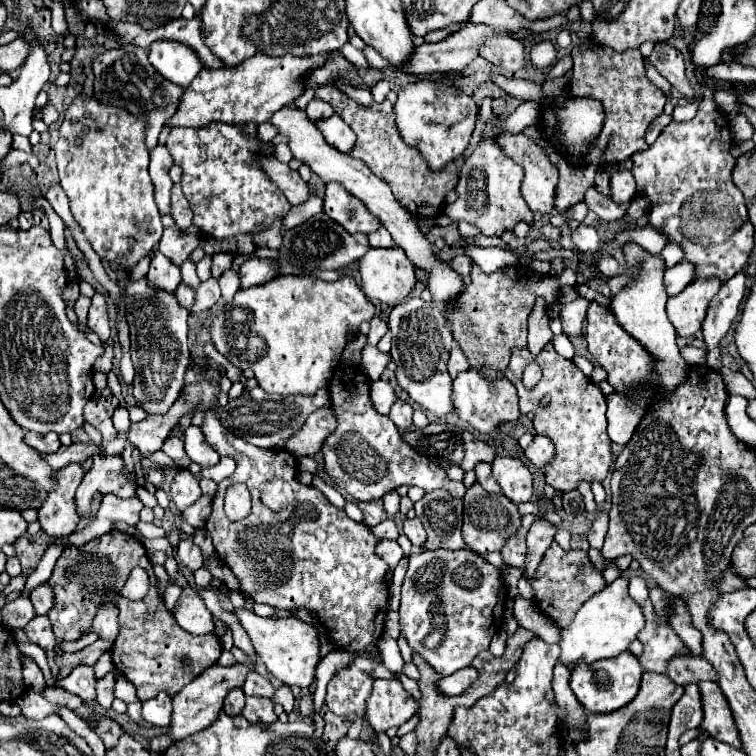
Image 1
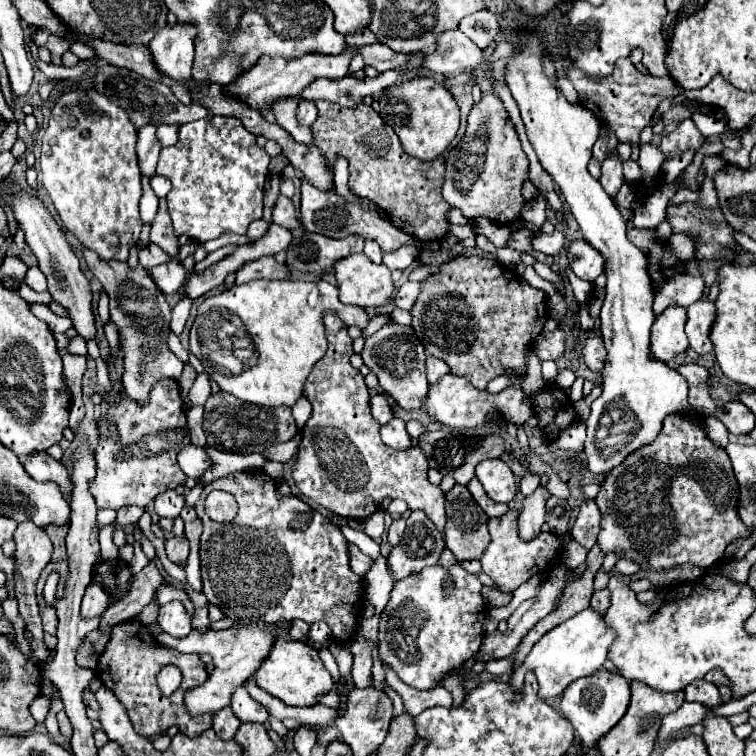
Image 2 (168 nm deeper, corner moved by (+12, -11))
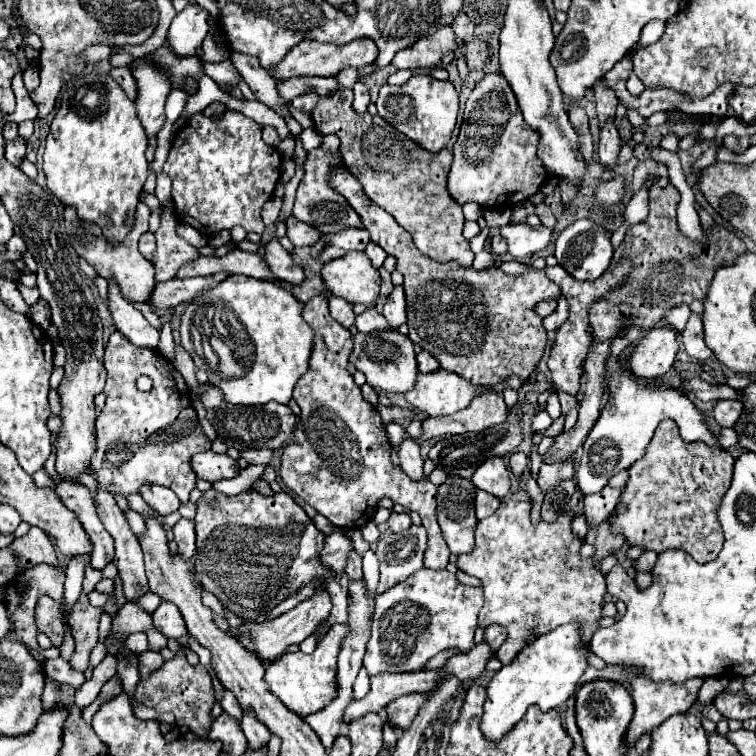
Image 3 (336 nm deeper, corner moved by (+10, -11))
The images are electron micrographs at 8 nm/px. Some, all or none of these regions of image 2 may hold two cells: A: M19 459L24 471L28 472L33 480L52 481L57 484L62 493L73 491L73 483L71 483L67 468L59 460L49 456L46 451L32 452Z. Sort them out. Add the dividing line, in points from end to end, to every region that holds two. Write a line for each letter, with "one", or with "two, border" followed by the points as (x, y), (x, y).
A: one

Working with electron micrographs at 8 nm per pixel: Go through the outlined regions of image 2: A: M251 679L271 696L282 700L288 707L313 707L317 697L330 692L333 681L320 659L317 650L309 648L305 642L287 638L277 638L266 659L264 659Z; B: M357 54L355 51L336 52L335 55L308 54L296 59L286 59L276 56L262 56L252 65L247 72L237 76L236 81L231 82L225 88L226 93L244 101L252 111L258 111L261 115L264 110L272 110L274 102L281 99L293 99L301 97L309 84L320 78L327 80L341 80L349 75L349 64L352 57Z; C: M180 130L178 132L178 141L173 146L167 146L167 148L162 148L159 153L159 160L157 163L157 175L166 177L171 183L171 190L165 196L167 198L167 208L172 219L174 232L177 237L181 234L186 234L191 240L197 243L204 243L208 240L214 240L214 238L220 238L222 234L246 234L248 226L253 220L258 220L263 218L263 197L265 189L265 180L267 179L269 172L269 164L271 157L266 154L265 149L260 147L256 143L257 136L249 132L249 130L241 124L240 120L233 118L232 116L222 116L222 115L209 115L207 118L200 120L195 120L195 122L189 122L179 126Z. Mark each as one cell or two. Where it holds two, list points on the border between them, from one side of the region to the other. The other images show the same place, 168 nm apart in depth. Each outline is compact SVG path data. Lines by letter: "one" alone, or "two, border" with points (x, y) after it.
A: one
B: one
C: one

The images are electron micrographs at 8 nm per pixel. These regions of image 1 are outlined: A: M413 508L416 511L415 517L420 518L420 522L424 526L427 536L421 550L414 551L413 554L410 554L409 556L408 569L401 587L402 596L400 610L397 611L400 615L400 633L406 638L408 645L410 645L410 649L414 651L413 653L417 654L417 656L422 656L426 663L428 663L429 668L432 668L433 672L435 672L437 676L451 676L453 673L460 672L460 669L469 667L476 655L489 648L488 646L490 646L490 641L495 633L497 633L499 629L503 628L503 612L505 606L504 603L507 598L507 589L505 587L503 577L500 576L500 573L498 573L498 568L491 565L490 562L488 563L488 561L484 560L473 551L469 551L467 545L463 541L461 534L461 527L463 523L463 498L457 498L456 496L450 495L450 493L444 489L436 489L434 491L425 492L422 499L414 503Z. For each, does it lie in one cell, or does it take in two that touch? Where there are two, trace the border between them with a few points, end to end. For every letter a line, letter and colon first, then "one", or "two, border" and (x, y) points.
A: two, border (466, 548), (443, 548), (421, 550)

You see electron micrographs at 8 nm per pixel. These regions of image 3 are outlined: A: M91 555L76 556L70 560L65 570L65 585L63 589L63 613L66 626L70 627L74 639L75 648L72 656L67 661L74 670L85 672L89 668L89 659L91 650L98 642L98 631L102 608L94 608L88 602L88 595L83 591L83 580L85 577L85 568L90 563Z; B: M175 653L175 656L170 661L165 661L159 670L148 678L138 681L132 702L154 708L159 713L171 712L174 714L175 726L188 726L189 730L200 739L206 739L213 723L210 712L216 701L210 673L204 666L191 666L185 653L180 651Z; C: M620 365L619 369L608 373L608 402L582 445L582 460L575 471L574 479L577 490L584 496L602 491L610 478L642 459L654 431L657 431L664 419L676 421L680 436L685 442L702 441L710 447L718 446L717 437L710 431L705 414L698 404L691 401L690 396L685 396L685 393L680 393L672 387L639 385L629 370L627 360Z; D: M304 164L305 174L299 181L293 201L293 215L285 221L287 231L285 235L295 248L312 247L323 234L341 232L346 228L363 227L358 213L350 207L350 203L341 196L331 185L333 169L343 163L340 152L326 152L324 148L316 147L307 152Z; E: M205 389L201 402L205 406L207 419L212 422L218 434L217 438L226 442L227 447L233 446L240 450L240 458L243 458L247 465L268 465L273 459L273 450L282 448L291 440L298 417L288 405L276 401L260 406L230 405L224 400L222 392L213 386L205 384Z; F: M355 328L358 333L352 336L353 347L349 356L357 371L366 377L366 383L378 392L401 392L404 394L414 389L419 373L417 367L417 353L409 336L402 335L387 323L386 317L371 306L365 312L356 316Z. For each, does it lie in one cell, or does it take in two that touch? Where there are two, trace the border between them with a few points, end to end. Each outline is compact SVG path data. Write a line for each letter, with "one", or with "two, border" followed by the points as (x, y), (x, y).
A: two, border (83, 591), (74, 603), (64, 614)
B: one
C: one
D: two, border (293, 215), (308, 223), (323, 233)
E: two, border (240, 451), (246, 448), (262, 447), (267, 447), (272, 451)
F: two, border (393, 330), (376, 330), (359, 332)

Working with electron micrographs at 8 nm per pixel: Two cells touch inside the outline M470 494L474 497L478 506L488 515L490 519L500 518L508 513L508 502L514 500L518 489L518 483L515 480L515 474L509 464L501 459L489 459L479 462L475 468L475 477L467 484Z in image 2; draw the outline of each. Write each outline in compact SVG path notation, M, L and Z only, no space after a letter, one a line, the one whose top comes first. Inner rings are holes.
M501 459L479 462L475 468L475 478L494 502L508 504L514 500L518 483L510 465Z
M472 478L472 480L468 482L467 487L478 506L482 508L482 511L487 514L490 519L497 519L501 516L505 516L505 513L508 513L508 504L494 502L494 500L490 499L477 478Z

